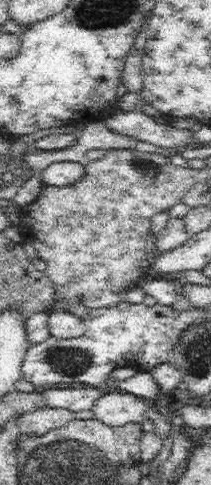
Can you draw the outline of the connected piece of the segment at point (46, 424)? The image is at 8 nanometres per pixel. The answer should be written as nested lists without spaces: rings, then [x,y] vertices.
[[[41,407],[33,413],[25,414],[21,417],[21,432],[35,434],[41,437],[49,430],[66,426],[69,422],[75,421],[74,412],[69,409],[57,409]]]

